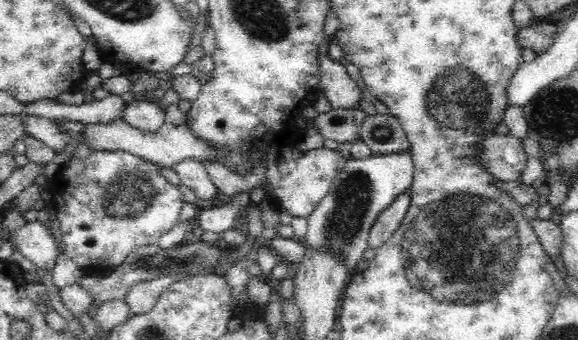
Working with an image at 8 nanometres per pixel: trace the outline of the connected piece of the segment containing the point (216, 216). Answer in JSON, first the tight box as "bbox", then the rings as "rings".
{"bbox":[196,192,251,233],"rings":[[[242,192],[231,197],[232,201],[221,207],[199,210],[196,214],[196,223],[204,231],[224,233],[234,227],[234,218],[241,214],[251,202],[251,194]]]}

